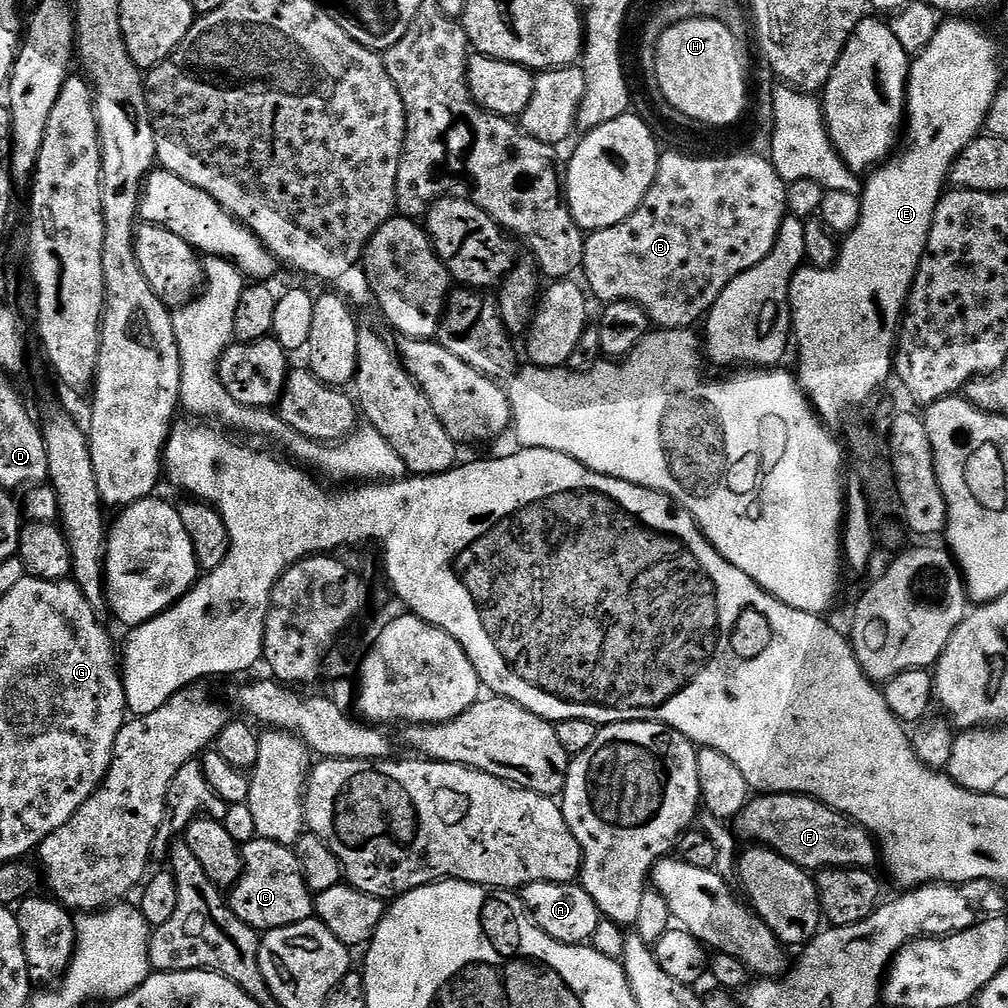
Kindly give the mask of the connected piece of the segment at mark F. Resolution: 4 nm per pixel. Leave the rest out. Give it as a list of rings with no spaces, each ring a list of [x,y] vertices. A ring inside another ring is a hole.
[[[794,792],[760,794],[749,799],[734,821],[734,828],[748,842],[777,852],[805,870],[827,870],[830,868],[875,869],[878,864],[878,845],[872,833],[861,824],[855,824],[849,816],[843,816],[813,796],[802,796]]]

